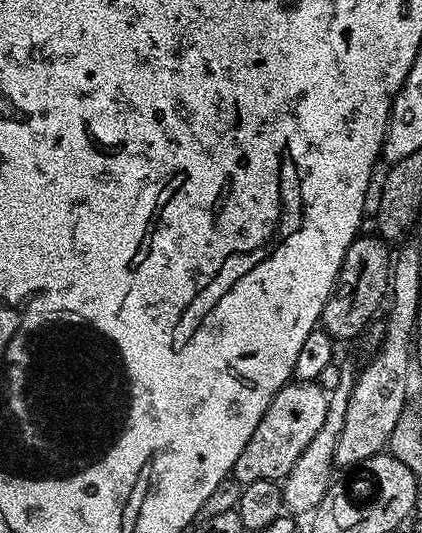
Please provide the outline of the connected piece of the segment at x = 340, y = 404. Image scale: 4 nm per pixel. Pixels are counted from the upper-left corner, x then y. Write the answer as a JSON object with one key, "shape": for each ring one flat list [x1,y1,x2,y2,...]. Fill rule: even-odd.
{"shape":[[341,360,339,364,339,385,329,393,327,420,323,427,315,434,311,444,304,449,299,460,295,462,288,476,282,481,282,494,286,509,294,515,312,513,331,485,331,470,335,468,334,450,338,446,339,432,346,424,347,407,350,403,351,392,354,391,354,384,357,382,359,366,349,360],[297,513,297,514,296,514]]}

